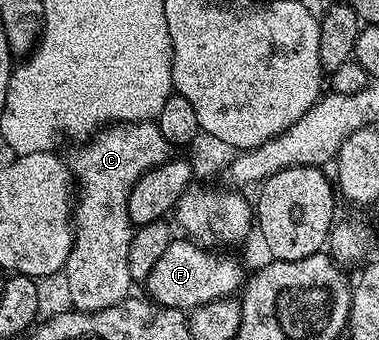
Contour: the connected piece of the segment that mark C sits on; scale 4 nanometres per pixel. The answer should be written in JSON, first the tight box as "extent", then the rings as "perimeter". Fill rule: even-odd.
{"extent":[63,120,171,312],"perimeter":[[[140,120],[137,124],[111,124],[102,127],[69,160],[70,173],[74,181],[81,183],[81,193],[76,193],[73,206],[74,235],[72,252],[68,255],[63,269],[67,282],[70,304],[79,312],[98,312],[120,304],[130,295],[129,287],[134,287],[131,270],[127,270],[127,250],[131,250],[131,238],[135,225],[129,217],[129,195],[147,170],[165,164],[171,158],[171,146],[153,120]]]}

